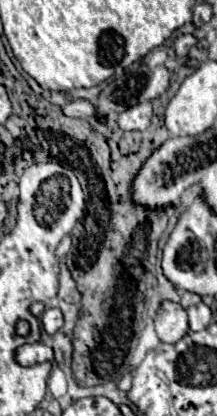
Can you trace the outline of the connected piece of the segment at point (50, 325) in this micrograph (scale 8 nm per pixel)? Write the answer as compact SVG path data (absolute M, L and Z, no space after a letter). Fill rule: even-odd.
M50 307L42 313L42 325L46 329L48 335L54 335L64 323L64 317L62 317L62 311L58 307Z

